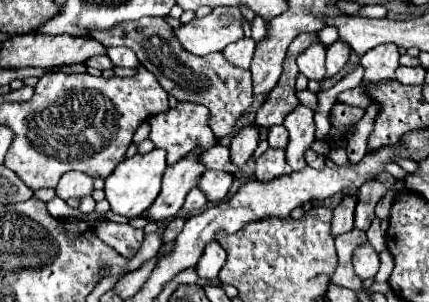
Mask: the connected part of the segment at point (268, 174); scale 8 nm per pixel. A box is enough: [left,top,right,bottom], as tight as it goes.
[256,147,292,181]

